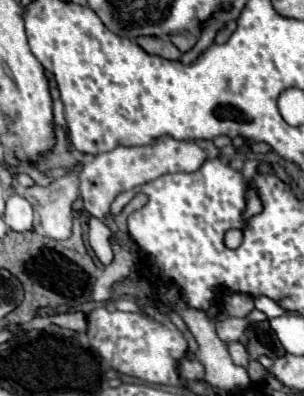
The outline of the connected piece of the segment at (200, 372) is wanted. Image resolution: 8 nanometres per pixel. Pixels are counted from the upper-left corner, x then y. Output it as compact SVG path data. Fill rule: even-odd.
M180 360L178 372L184 380L202 380L204 378L204 366L192 364L192 360Z

